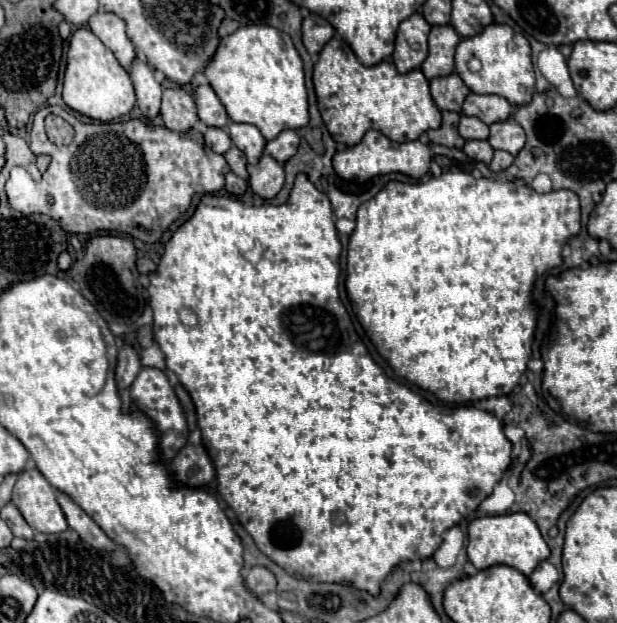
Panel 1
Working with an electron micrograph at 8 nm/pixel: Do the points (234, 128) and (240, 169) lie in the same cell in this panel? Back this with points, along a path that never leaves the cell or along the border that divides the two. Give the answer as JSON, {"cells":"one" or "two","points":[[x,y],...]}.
{"cells":"two","points":[[232,146],[238,147],[245,154],[248,164]]}

